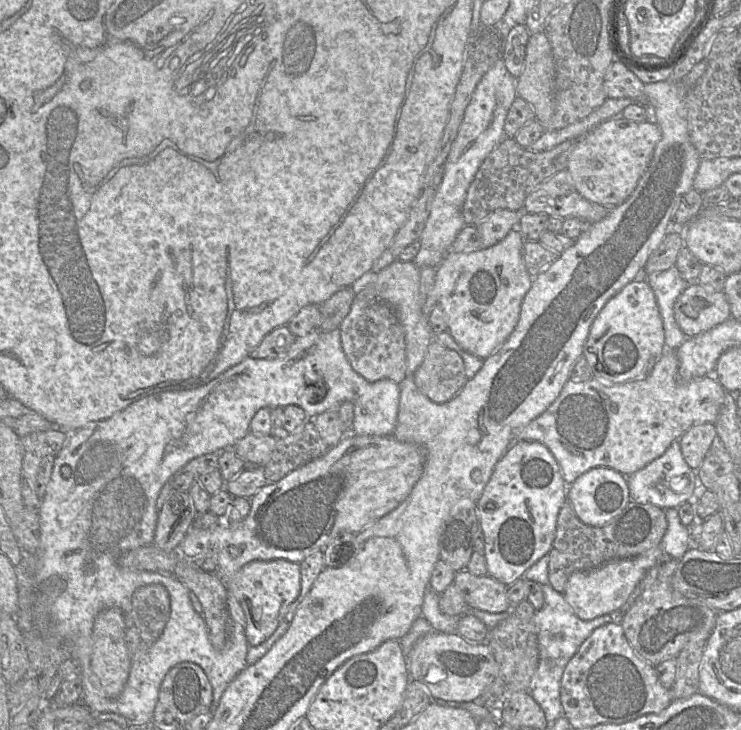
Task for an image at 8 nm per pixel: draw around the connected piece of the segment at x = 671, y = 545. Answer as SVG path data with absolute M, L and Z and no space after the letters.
M677 508L663 510L667 520L667 528L660 546L664 553L679 560L692 547L690 529L681 524Z

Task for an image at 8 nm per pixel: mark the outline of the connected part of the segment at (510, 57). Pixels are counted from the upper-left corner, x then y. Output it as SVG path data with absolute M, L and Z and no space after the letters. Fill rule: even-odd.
M524 24L513 27L504 39L502 57L509 73L517 79L524 68L526 46L531 33Z

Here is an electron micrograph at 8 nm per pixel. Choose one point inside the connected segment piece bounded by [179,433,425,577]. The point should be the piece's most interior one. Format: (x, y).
(361, 479)

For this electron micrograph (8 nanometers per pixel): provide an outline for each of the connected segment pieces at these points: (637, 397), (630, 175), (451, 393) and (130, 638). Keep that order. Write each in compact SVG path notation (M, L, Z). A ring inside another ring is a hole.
M668 348L657 358L651 371L637 380L620 384L606 383L595 377L583 381L568 380L555 401L522 428L510 446L520 441L536 441L545 445L556 459L566 484L572 484L586 471L598 467L629 476L660 457L690 427L702 423L714 425L716 421L725 396L723 386L707 375L681 382L678 367L675 349Z
M616 116L577 139L566 170L581 196L607 208L615 208L634 191L660 139L661 130L655 122L635 122Z
M434 339L412 377L417 388L438 404L453 399L468 381L462 357Z
M161 585L139 588L132 597L130 612L125 613L125 638L130 658L149 650L163 633L171 612L170 596Z

